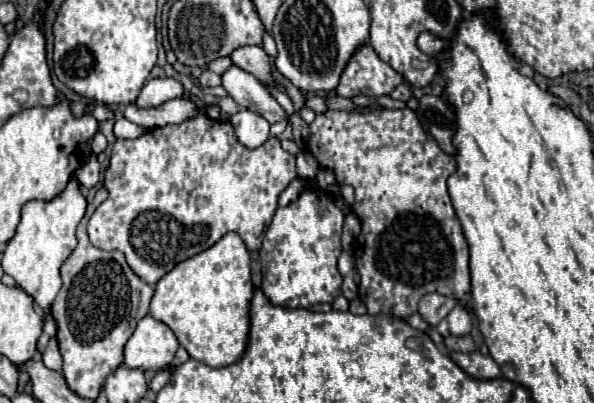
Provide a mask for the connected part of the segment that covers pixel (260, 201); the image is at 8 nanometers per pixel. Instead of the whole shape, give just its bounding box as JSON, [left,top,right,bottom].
[87,93,297,285]

